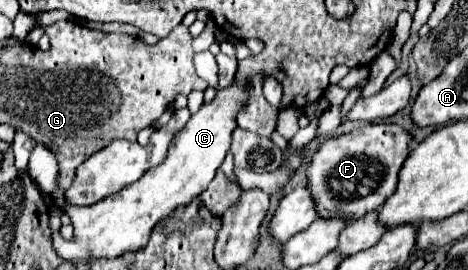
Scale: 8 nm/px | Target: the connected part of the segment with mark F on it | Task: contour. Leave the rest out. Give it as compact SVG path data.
M391 122L365 124L353 132L327 138L307 168L309 188L313 190L313 196L317 196L319 216L343 216L355 220L367 214L367 210L379 208L395 192L397 174L409 156L411 142L411 132Z

